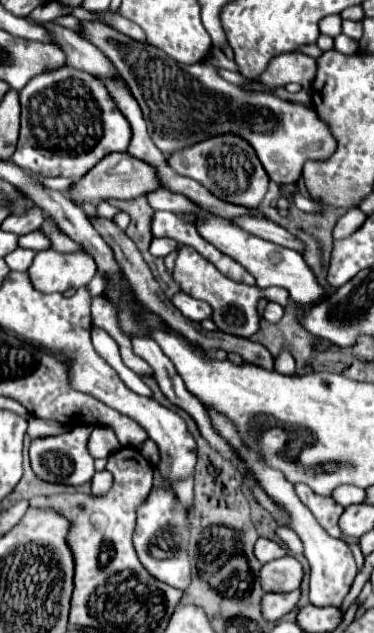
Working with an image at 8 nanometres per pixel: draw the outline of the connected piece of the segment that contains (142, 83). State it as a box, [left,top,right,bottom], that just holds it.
[80,22,336,184]

